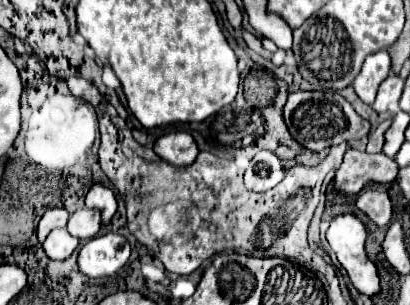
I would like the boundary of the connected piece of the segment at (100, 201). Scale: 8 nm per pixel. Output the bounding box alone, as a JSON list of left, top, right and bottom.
[85,184,117,226]

